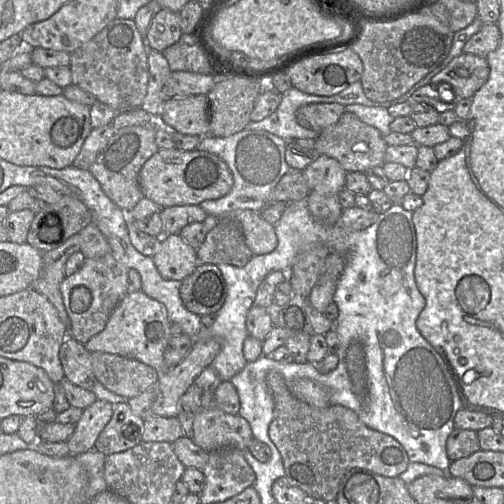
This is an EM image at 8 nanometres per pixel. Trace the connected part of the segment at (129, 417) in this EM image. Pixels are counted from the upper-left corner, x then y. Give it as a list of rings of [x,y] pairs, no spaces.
[[[127,402],[114,405],[109,423],[99,434],[95,448],[97,451],[111,455],[124,452],[142,442],[144,420],[136,416]]]

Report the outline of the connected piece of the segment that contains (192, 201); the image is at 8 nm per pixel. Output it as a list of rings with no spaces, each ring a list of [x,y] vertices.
[[[159,149],[142,166],[138,184],[143,196],[162,208],[199,205],[204,200],[225,196],[233,186],[227,164],[218,156],[200,150]]]

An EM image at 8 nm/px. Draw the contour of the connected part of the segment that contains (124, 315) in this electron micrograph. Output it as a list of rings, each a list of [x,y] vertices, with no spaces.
[[[141,290],[127,293],[112,312],[105,329],[85,343],[85,347],[90,353],[105,352],[136,359],[163,373],[168,370],[164,352],[172,338],[170,325],[166,307],[162,303]]]

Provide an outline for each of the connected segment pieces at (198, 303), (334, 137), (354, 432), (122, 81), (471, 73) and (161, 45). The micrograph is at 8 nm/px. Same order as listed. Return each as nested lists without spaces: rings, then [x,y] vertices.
[[[198,264],[180,287],[183,305],[199,316],[216,315],[226,296],[226,282],[215,264]]]
[[[351,112],[343,113],[339,120],[319,132],[315,139],[316,155],[325,155],[336,159],[346,172],[366,172],[375,166],[382,166],[388,145],[384,136],[375,127],[366,124]]]
[[[276,371],[268,372],[266,383],[274,400],[273,420],[268,435],[281,454],[285,477],[295,487],[309,496],[335,503],[343,476],[353,470],[368,470],[383,477],[399,477],[410,463],[403,446],[392,436],[366,426],[357,414],[341,405],[315,408],[296,399],[288,390],[282,375]]]
[[[115,18],[90,41],[70,53],[72,84],[92,94],[116,113],[139,108],[148,87],[148,60],[142,36],[132,19]]]
[[[462,53],[438,72],[431,79],[430,84],[449,84],[455,99],[472,98],[486,83],[489,73],[486,57]]]
[[[162,8],[153,16],[146,38],[151,49],[163,52],[176,43],[181,35],[179,12]]]

